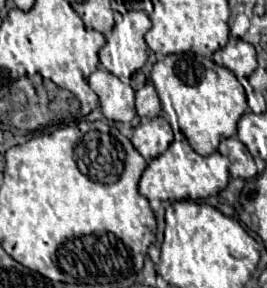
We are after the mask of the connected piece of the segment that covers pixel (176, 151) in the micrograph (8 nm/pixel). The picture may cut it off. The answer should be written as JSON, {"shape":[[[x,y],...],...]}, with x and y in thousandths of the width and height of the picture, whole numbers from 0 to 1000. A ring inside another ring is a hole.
{"shape":[[[659,455],[652,462],[652,490],[644,510],[629,510],[629,524],[614,524],[614,538],[599,538],[599,552],[569,552],[547,580],[547,594],[532,601],[524,622],[524,677],[539,677],[547,691],[599,691],[599,698],[674,698],[674,691],[772,691],[787,677],[824,670],[861,622],[854,601],[854,545],[831,545],[816,524],[757,545],[742,538],[697,490],[697,476]]]}

